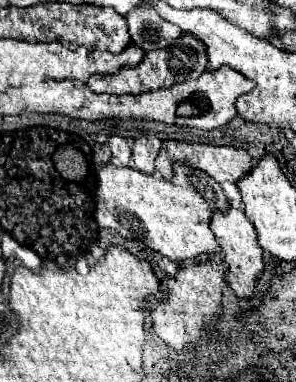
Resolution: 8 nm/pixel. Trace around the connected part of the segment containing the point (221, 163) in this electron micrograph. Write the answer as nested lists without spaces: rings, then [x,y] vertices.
[[[168,139],[168,141],[162,143],[162,149],[160,149],[158,159],[156,159],[156,169],[160,171],[160,175],[164,179],[172,179],[172,167],[170,165],[174,161],[190,163],[192,167],[202,169],[210,177],[214,177],[218,183],[222,183],[222,181],[238,181],[246,173],[246,169],[252,167],[252,157],[244,149],[236,149],[232,145],[206,145],[206,143],[188,143],[188,141]]]

